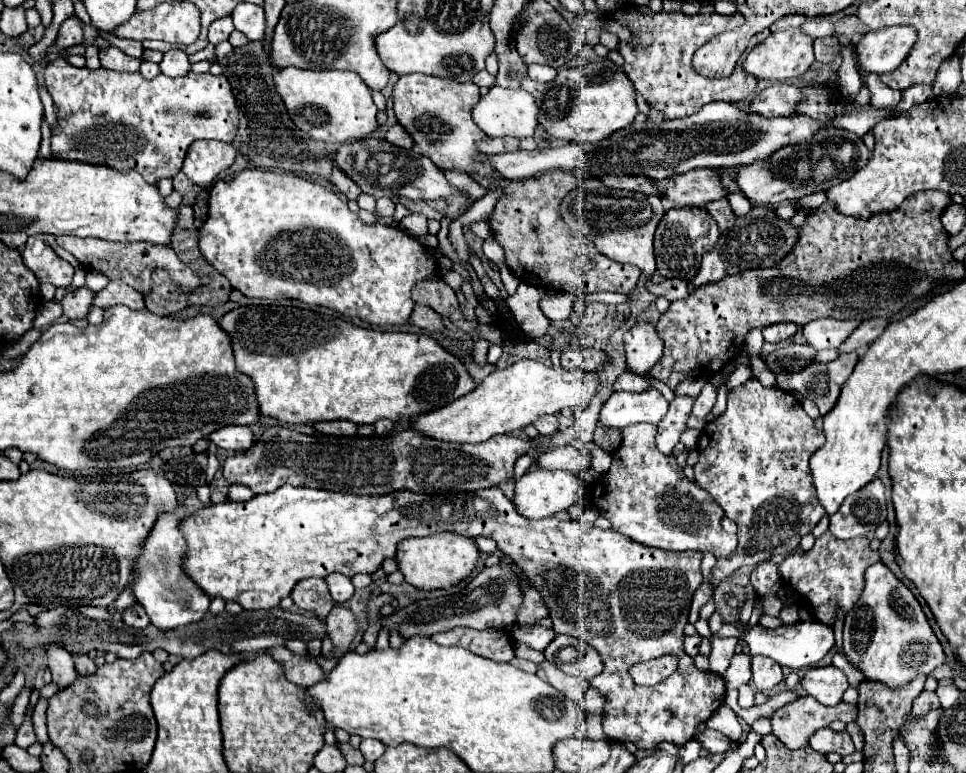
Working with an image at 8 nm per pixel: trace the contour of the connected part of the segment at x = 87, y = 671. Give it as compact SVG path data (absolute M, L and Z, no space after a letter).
M76 656L76 670L80 676L90 676L96 672L96 664L88 656Z

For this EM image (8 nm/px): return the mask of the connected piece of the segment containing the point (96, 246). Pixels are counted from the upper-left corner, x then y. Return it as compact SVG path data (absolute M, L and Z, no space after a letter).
M56 236L56 244L62 246L66 252L70 252L82 266L92 268L96 272L102 272L108 278L120 278L122 282L130 284L144 296L152 290L152 270L162 268L170 274L170 280L182 288L182 292L192 292L200 286L198 274L194 274L184 262L178 260L174 250L170 246L156 246L148 242L134 242L134 244L118 244L118 242L106 242L100 238L78 238L78 236Z

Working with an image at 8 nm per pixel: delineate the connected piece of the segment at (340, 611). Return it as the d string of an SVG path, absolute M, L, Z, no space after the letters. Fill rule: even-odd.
M336 604L330 614L326 616L326 626L328 626L328 634L330 634L330 640L334 642L334 656L340 658L348 652L348 646L350 642L354 640L356 636L356 618L354 614L348 610L348 608L342 608L340 604Z

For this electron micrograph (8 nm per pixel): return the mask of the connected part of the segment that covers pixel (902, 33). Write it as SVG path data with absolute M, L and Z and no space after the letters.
M890 26L862 36L858 44L858 60L864 74L896 70L916 42L912 26Z

